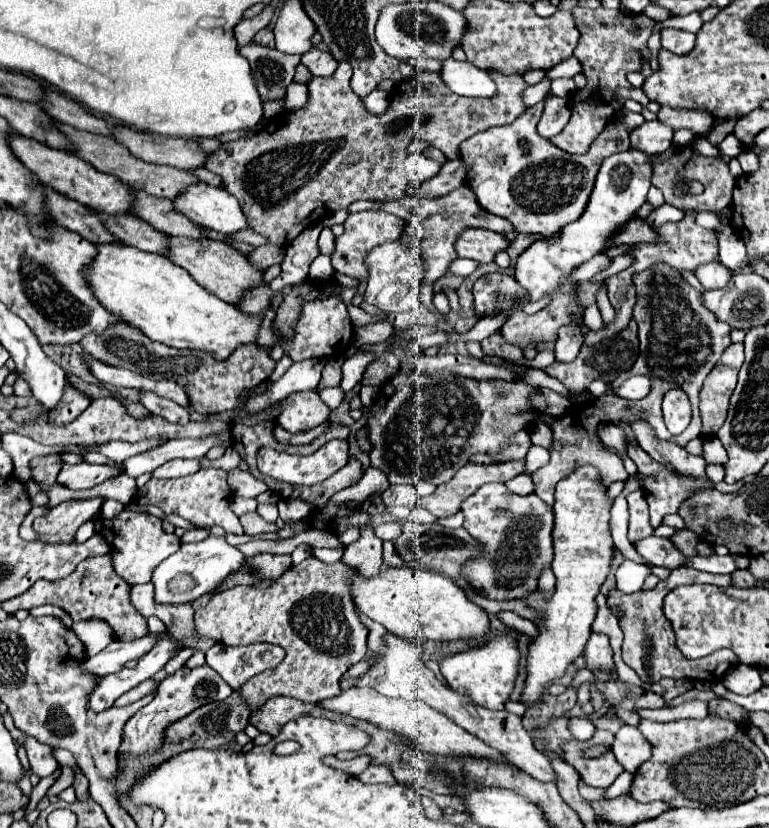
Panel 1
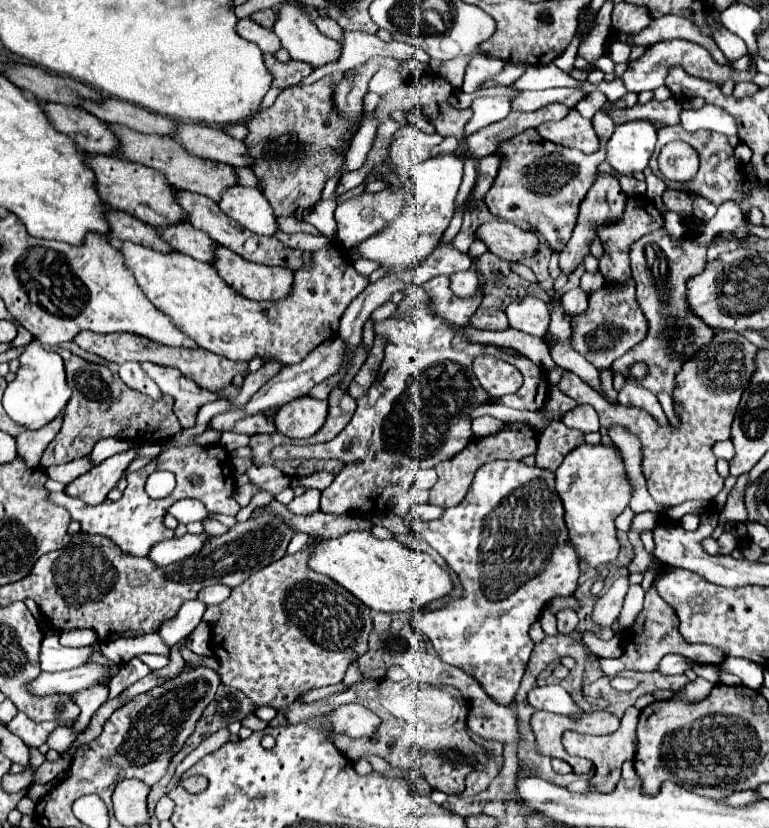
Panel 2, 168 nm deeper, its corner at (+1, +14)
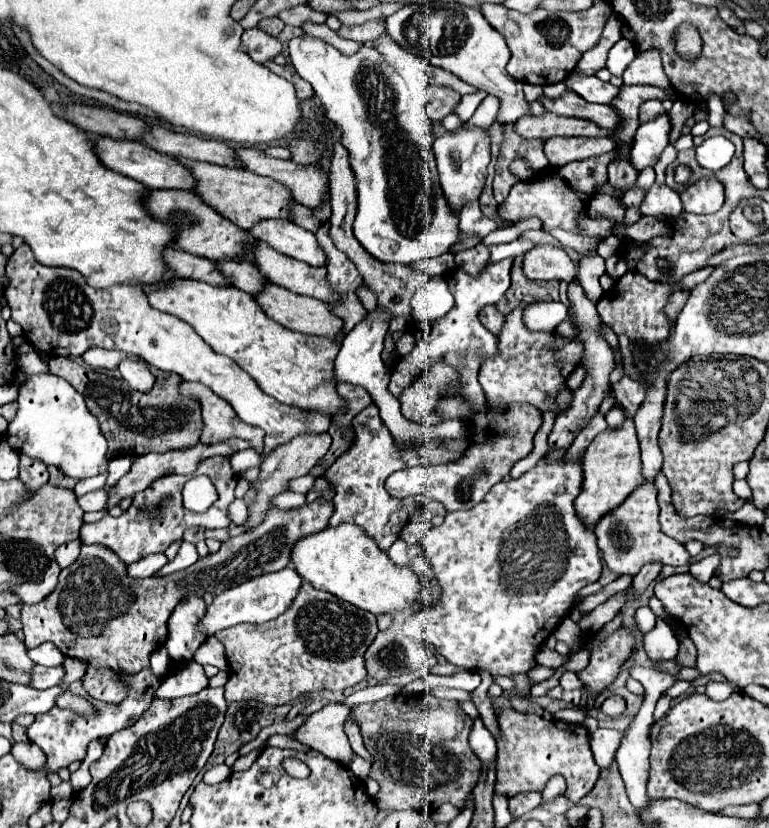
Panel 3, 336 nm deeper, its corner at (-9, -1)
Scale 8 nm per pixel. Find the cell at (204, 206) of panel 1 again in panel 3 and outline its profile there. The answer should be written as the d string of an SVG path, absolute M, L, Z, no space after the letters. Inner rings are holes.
M267 218L255 222L249 232L285 256L297 258L311 266L325 266L325 256L315 240L315 234L295 226L293 222Z

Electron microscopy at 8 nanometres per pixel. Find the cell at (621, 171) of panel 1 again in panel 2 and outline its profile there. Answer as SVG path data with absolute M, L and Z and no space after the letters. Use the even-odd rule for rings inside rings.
M627 121L615 127L607 143L607 161L623 175L633 175L649 165L657 133L651 121Z

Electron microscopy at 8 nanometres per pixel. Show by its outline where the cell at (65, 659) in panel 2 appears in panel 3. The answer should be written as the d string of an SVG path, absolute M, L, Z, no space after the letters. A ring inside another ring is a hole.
M35 666L33 676L31 676L31 686L37 690L45 690L51 686L61 686L65 678L65 668L63 666Z

